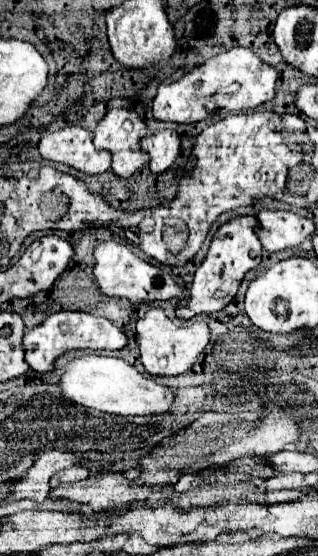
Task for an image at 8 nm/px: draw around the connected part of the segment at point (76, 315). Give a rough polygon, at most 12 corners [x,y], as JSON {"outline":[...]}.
{"outline":[[56,312],[24,336],[26,362],[52,372],[68,350],[122,350],[126,334],[88,312]]}

